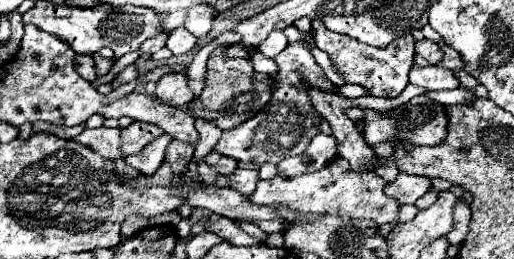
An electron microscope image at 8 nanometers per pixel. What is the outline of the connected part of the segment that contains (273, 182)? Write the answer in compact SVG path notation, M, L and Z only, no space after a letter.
M337 157L323 169L315 173L303 173L297 177L285 177L275 175L269 181L259 181L257 189L249 199L257 205L271 205L281 203L291 209L297 209L301 213L321 213L321 215L335 215L343 219L357 219L367 217L377 221L378 225L396 222L398 219L401 204L394 199L387 197L384 193L384 186L387 185L375 172L359 174L351 171L349 161L343 157Z

